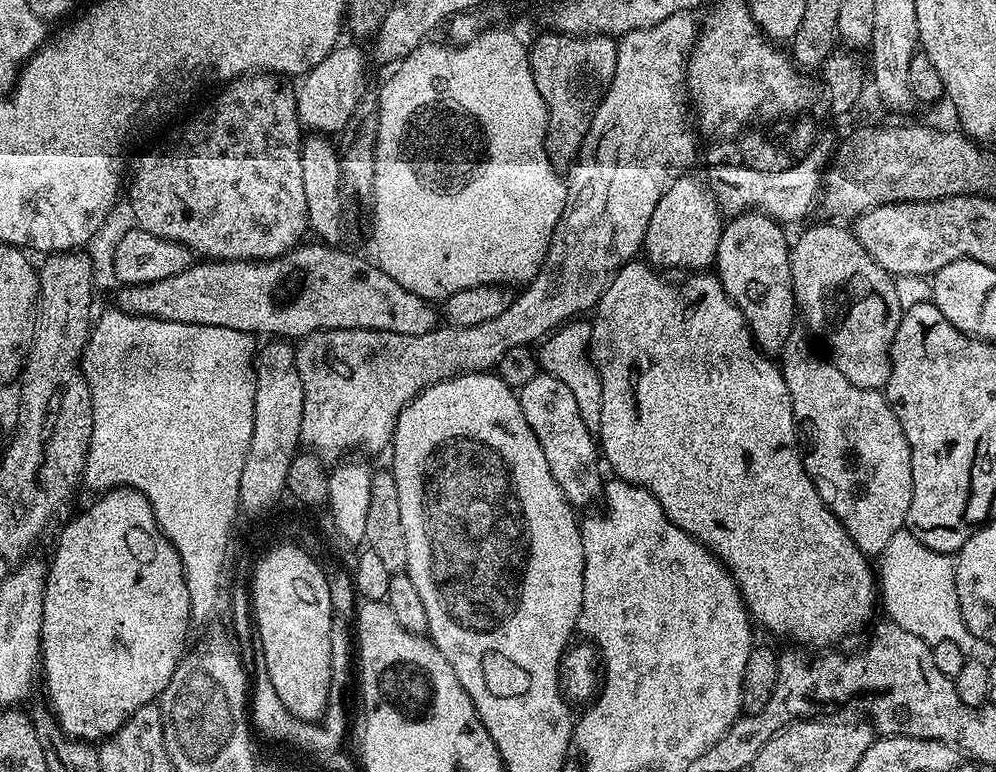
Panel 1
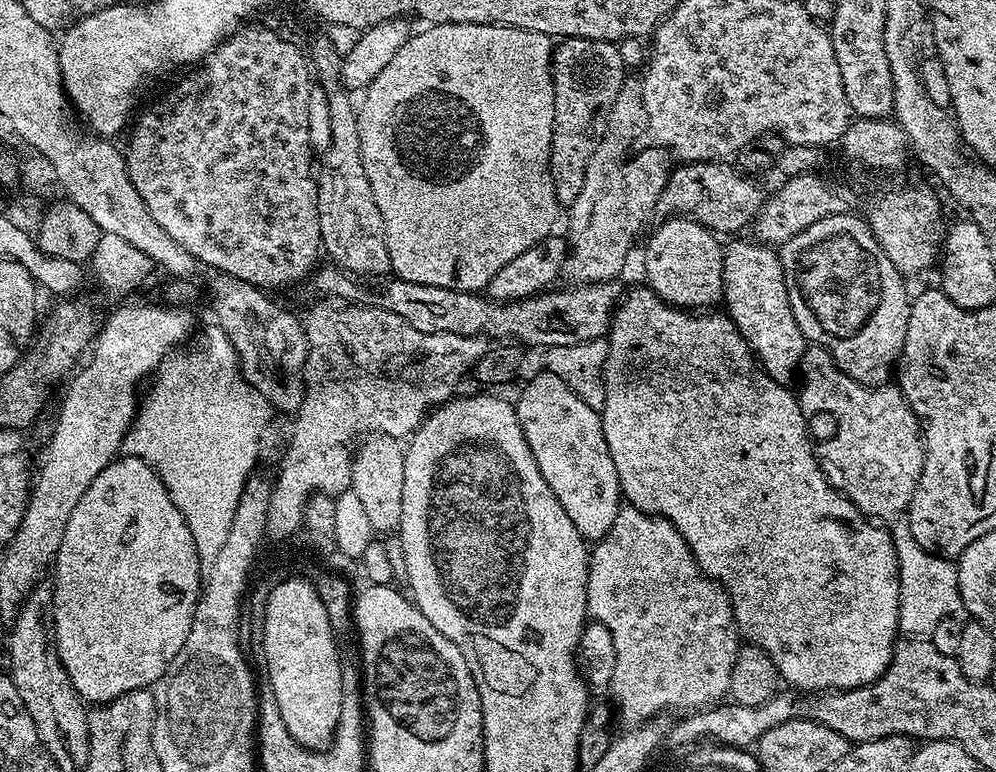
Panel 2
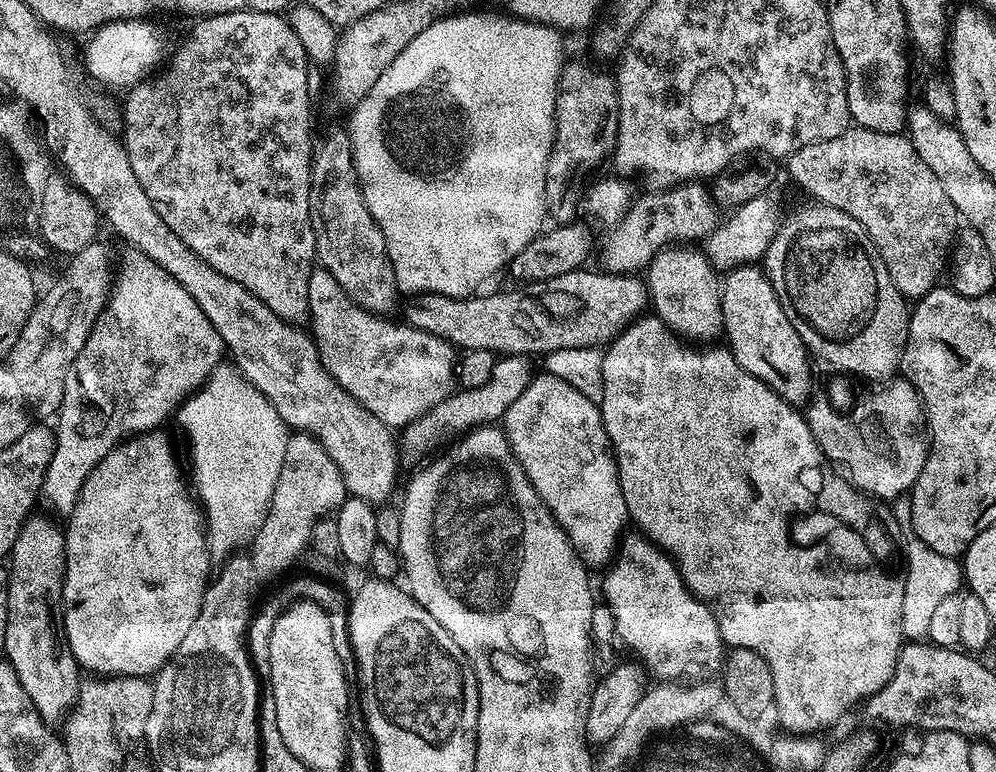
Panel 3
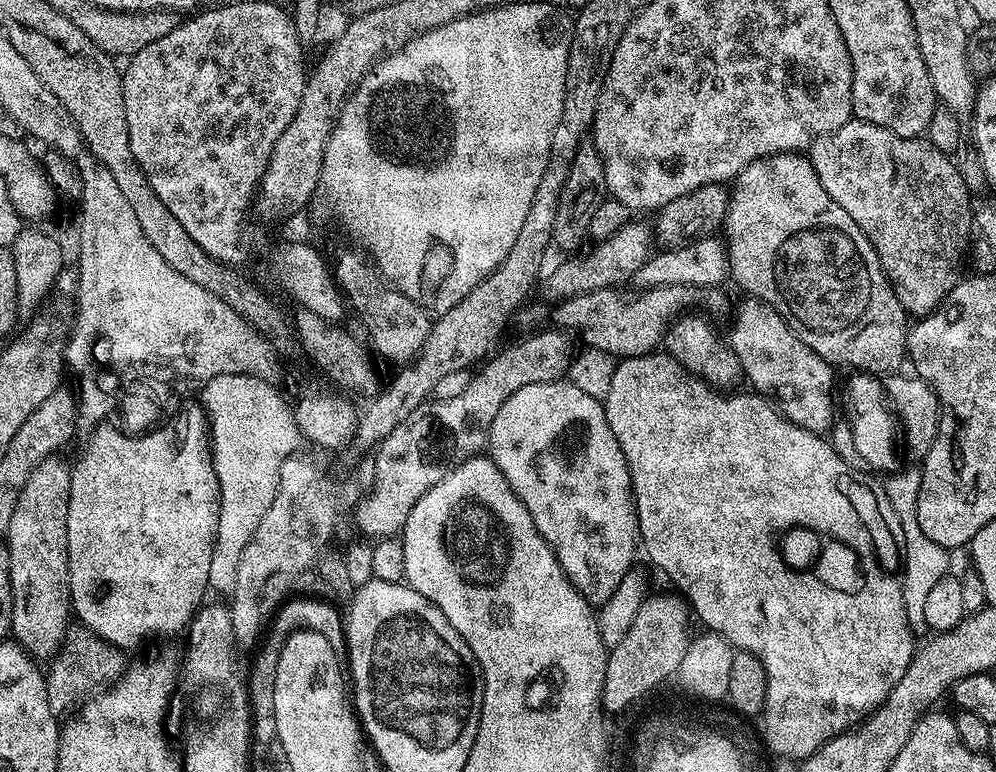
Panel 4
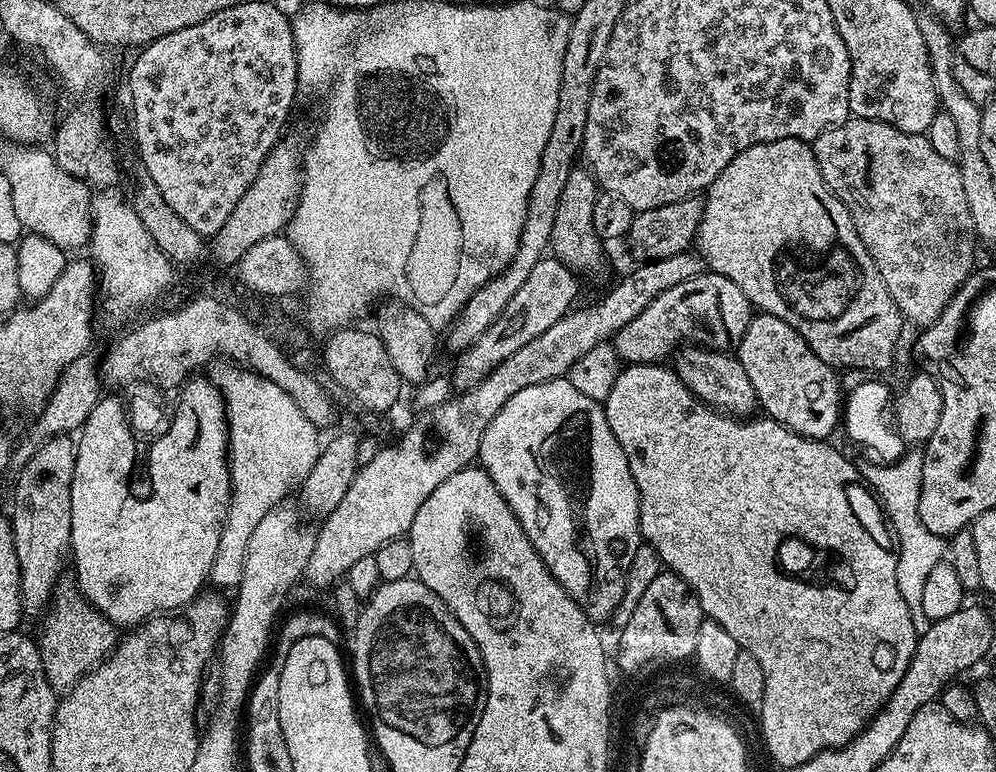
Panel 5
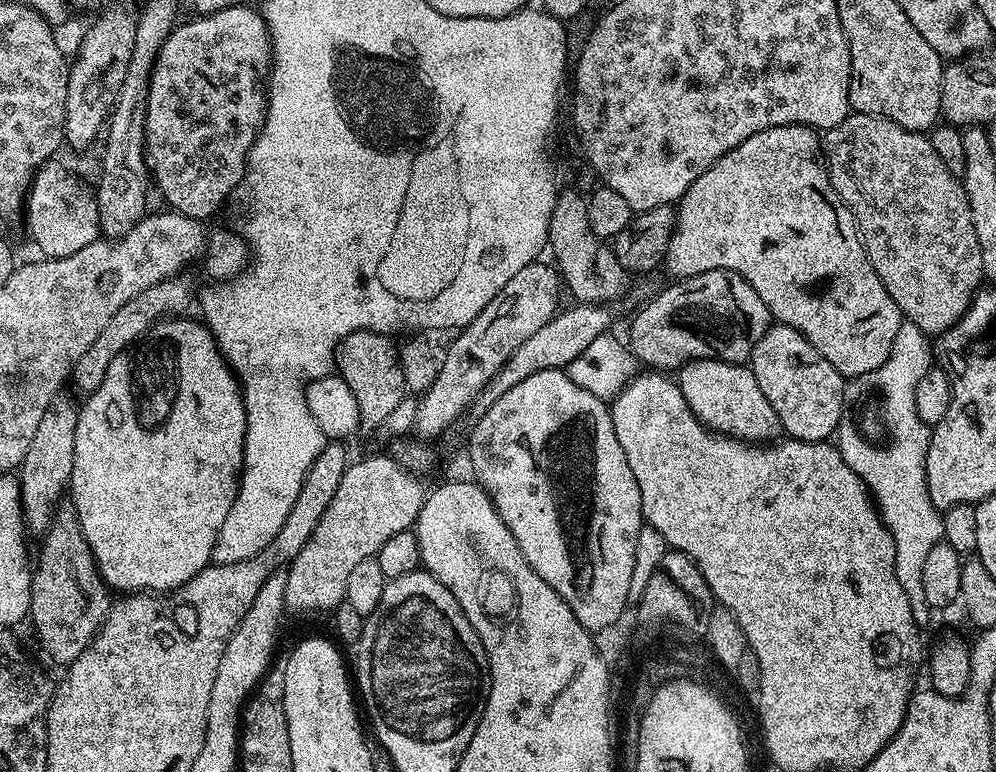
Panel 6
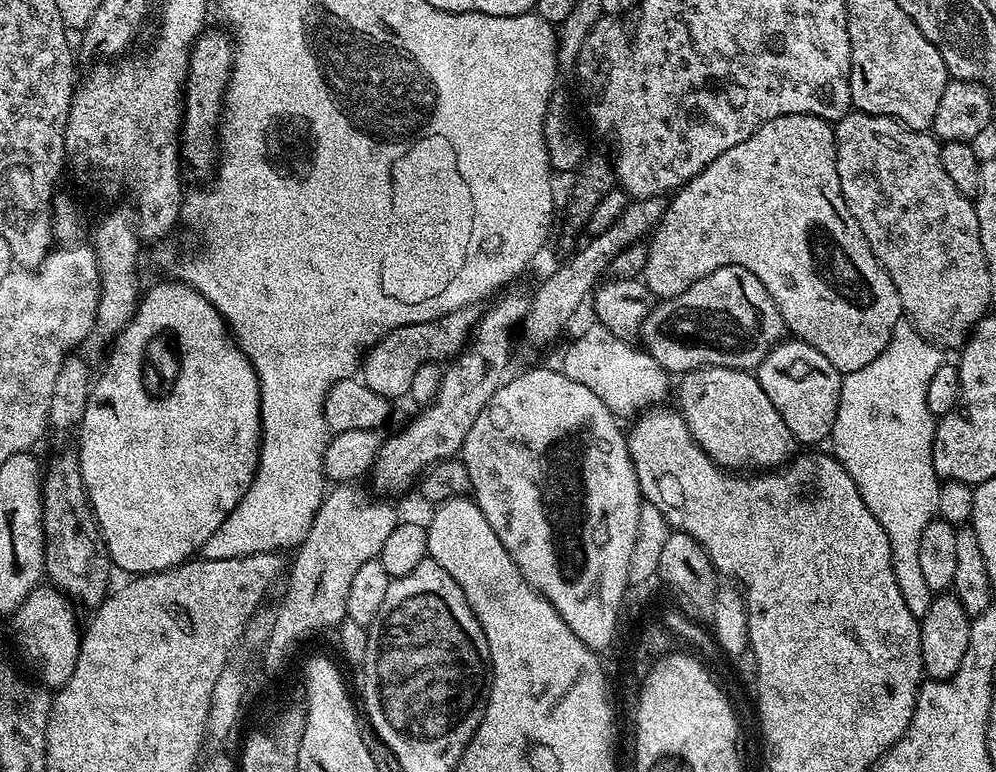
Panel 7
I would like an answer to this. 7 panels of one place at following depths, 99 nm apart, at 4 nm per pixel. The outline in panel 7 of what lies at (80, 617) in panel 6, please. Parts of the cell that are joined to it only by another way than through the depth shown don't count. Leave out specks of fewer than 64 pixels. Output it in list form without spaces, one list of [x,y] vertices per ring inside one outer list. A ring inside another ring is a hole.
[[[75,451],[64,452],[61,456],[56,456],[52,460],[52,465],[47,465],[46,471],[42,476],[42,495],[44,498],[44,571],[51,587],[61,591],[68,597],[69,601],[77,602],[81,600],[82,603],[88,607],[88,610],[95,609],[101,602],[104,601],[105,596],[109,595],[110,587],[108,588],[108,568],[110,569],[110,561],[108,559],[108,547],[104,545],[104,540],[100,537],[100,527],[96,525],[96,515],[92,512],[92,504],[88,501],[88,491],[82,482],[82,470],[80,469],[80,458]]]

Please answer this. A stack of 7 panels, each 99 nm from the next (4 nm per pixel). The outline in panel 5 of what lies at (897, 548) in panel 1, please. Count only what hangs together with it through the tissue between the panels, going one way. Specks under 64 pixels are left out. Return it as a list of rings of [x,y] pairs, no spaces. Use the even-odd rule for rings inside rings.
[[[908,450],[900,460],[892,464],[871,462],[859,465],[864,483],[876,493],[876,499],[883,508],[885,517],[896,533],[896,543],[900,549],[898,554],[898,590],[902,590],[902,598],[906,598],[906,606],[910,610],[910,618],[914,630],[919,634],[930,630],[932,621],[922,611],[922,594],[926,587],[926,578],[934,566],[938,566],[946,556],[945,537],[934,534],[922,526],[922,518],[918,514],[918,498],[922,494],[922,462],[923,451]]]

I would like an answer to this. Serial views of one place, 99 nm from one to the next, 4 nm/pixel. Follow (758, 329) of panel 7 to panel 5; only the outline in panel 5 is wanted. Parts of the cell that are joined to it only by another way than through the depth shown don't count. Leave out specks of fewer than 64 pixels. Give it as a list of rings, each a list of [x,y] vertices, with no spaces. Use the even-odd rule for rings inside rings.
[[[704,270],[699,276],[678,282],[678,286],[670,286],[670,290],[658,294],[638,318],[630,318],[630,322],[616,332],[614,347],[625,365],[667,361],[667,356],[669,359],[685,342],[701,348],[732,350],[739,345],[742,334],[746,334],[753,315],[752,303],[730,278]]]

